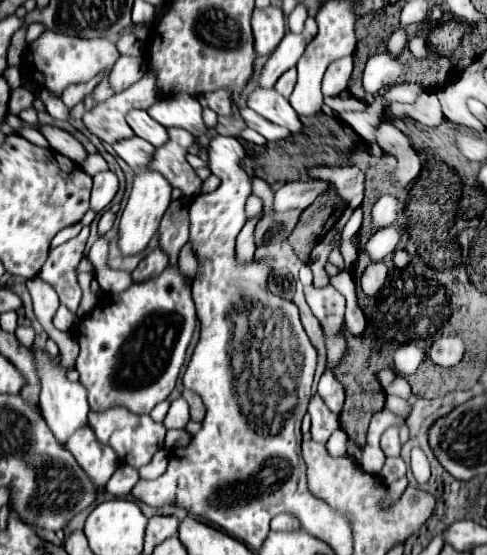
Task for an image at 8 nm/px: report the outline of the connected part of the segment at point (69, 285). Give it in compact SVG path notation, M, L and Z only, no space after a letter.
M82 227L82 231L74 239L66 241L60 247L50 249L46 263L38 273L42 281L54 287L54 291L60 297L60 303L66 305L72 313L76 313L82 299L76 267L84 257L88 231L90 231L88 227Z

